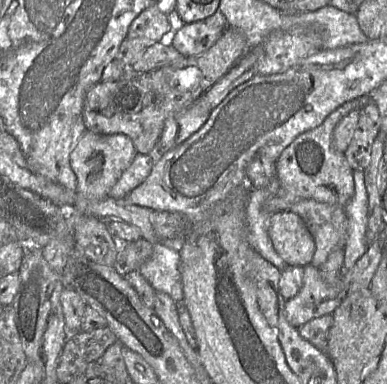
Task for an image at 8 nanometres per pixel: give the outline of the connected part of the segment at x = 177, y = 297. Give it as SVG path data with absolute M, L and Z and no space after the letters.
M185 239L154 243L151 258L138 269L156 291L168 294L175 303L184 300L179 252Z

